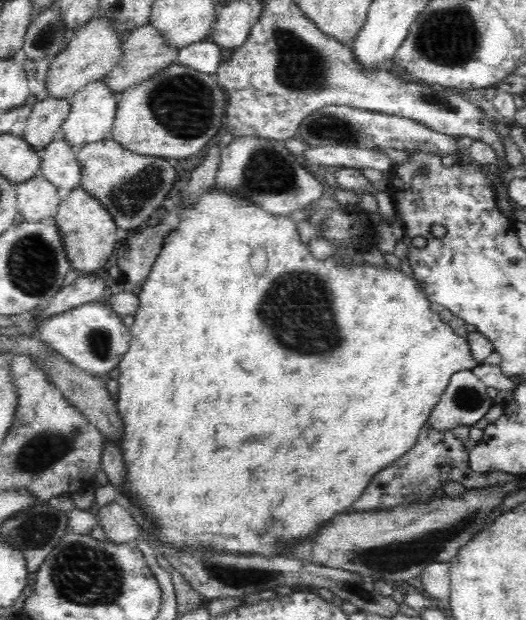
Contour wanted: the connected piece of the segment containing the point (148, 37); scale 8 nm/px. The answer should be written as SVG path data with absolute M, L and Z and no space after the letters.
M148 24L136 31L132 31L121 42L121 54L123 57L113 66L108 74L102 76L103 82L107 84L107 88L112 93L124 93L132 86L140 84L140 82L149 80L162 71L164 67L170 66L175 62L178 51L172 49L167 42L160 37L156 29Z

